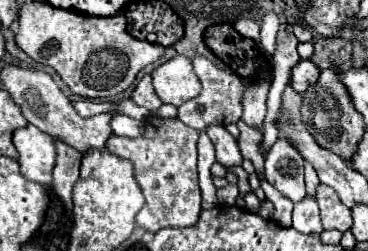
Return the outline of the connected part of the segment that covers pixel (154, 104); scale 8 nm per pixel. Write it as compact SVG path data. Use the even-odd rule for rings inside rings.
M144 75L140 81L138 81L138 85L136 85L136 89L132 91L132 97L130 97L136 105L142 105L142 107L146 107L148 111L158 111L158 107L162 105L162 101L156 97L156 93L154 93L154 89L152 89L152 77L150 75Z

